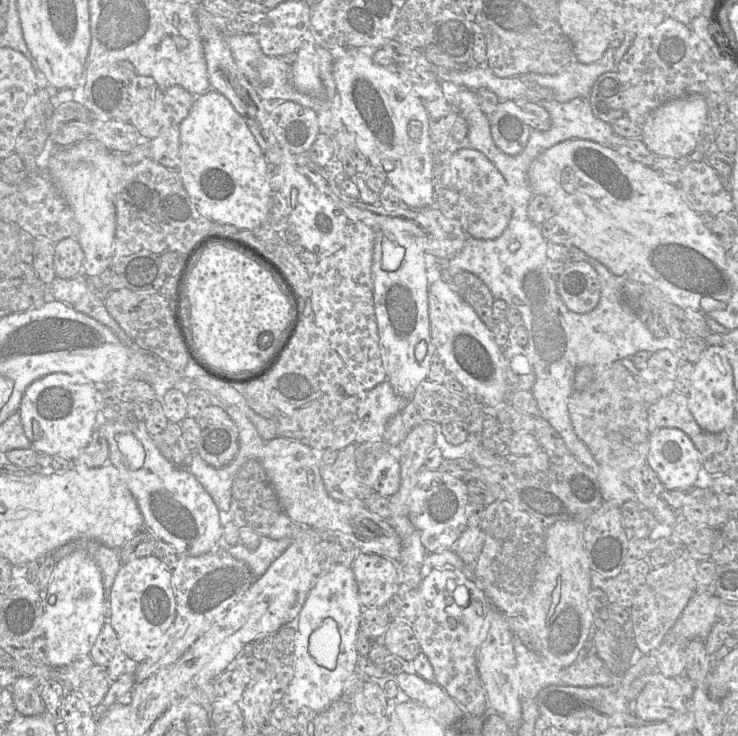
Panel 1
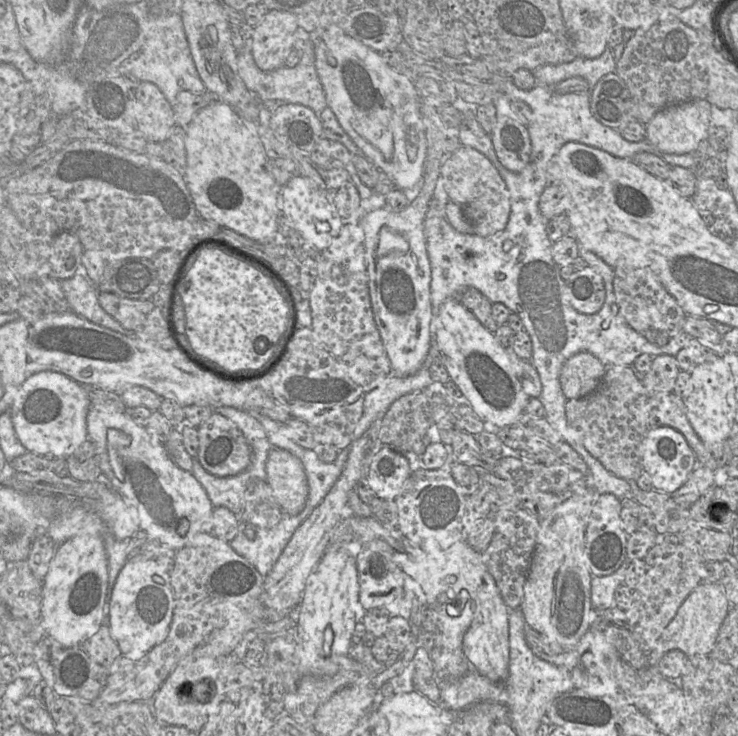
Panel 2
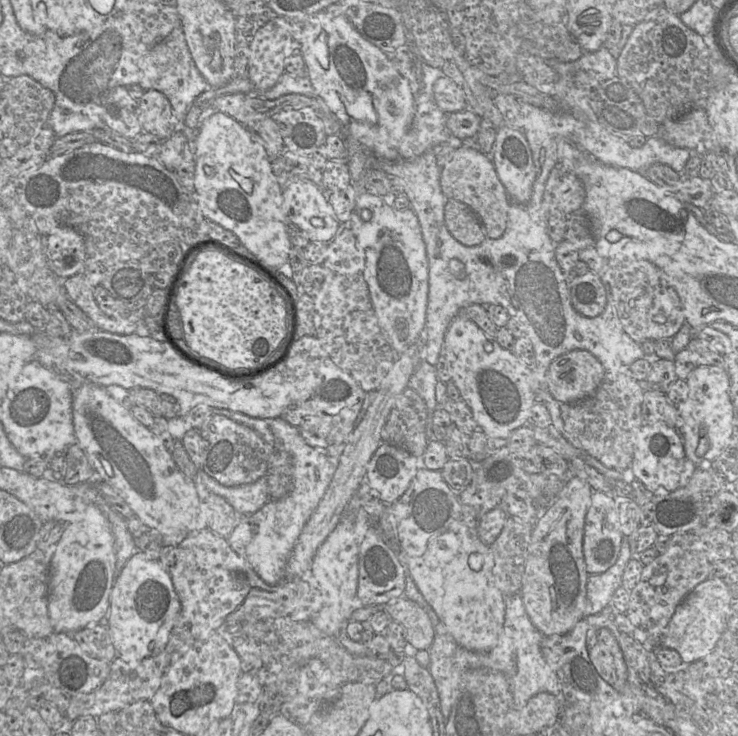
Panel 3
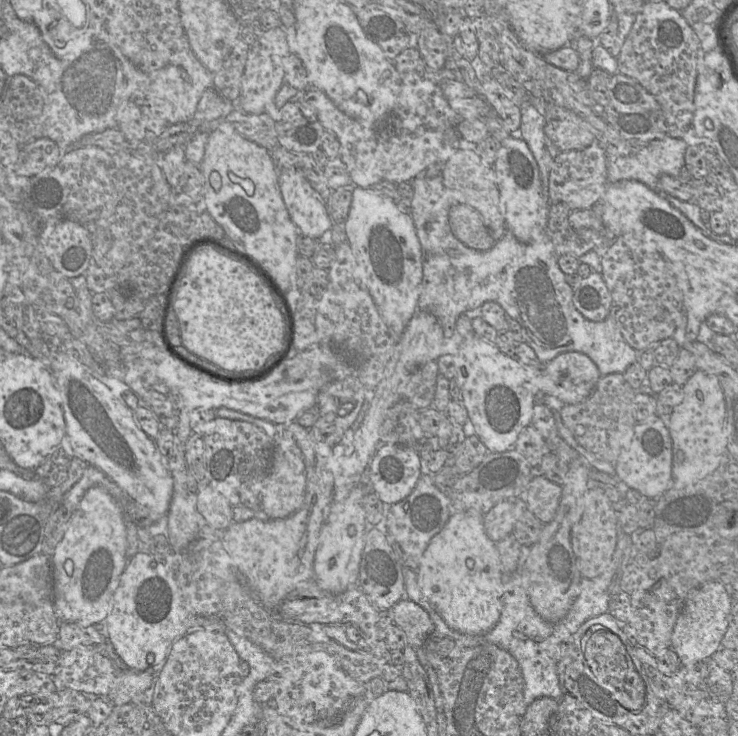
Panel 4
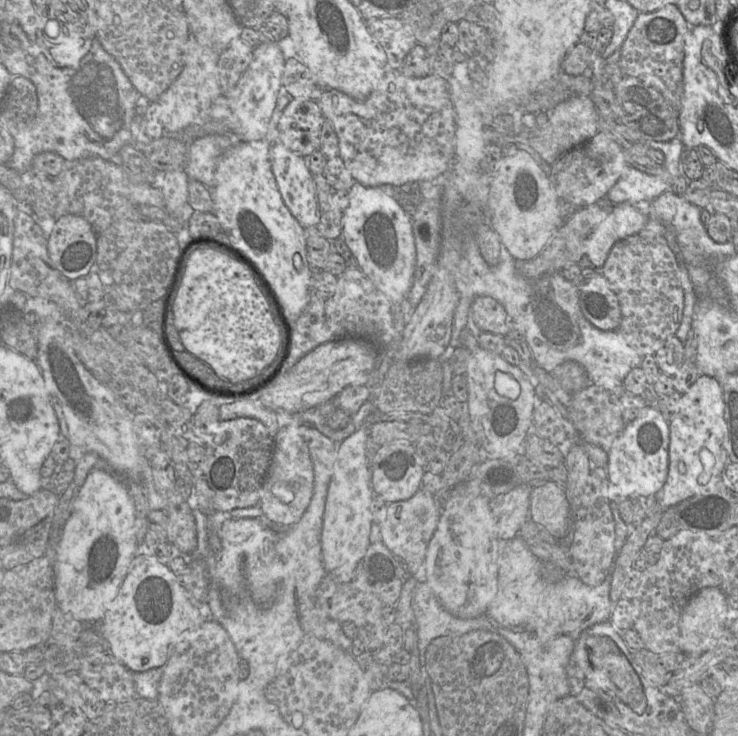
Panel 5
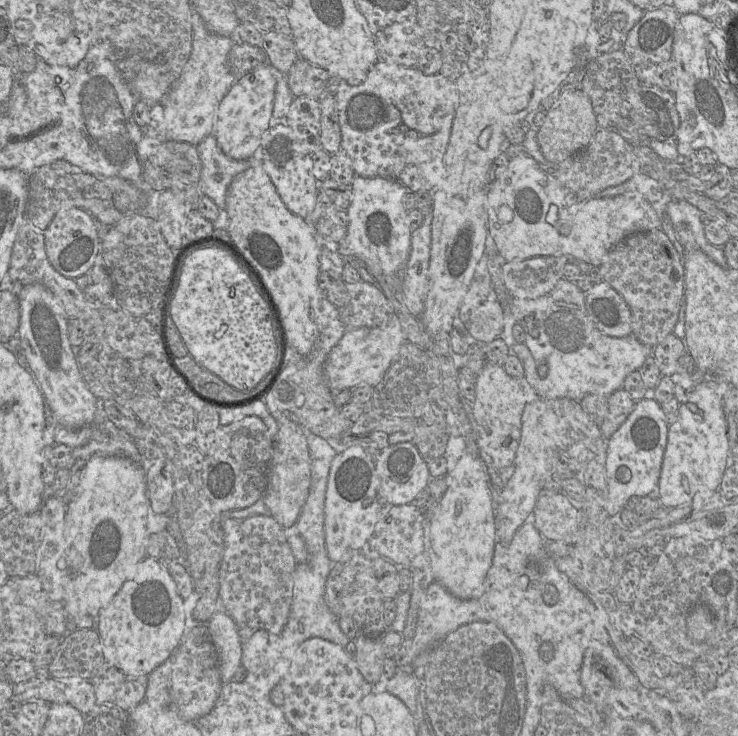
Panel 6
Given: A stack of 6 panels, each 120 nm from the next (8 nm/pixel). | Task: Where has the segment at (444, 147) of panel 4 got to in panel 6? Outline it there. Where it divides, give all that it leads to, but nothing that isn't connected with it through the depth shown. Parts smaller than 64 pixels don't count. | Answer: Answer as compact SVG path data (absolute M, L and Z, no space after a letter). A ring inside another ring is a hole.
M377 61L364 82L356 86L342 82L335 97L341 149L351 159L356 175L396 180L414 192L429 191L440 183L444 174L444 155L458 107L454 80L440 73L425 75L416 67Z

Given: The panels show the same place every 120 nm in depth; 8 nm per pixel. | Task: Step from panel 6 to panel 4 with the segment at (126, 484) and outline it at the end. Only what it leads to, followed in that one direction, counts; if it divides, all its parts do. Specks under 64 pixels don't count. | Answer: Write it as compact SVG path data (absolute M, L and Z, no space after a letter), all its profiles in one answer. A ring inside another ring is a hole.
M91 487L73 512L65 534L52 555L54 609L60 622L93 626L107 619L113 603L114 592L128 563L126 550L126 529L120 506L104 489Z

